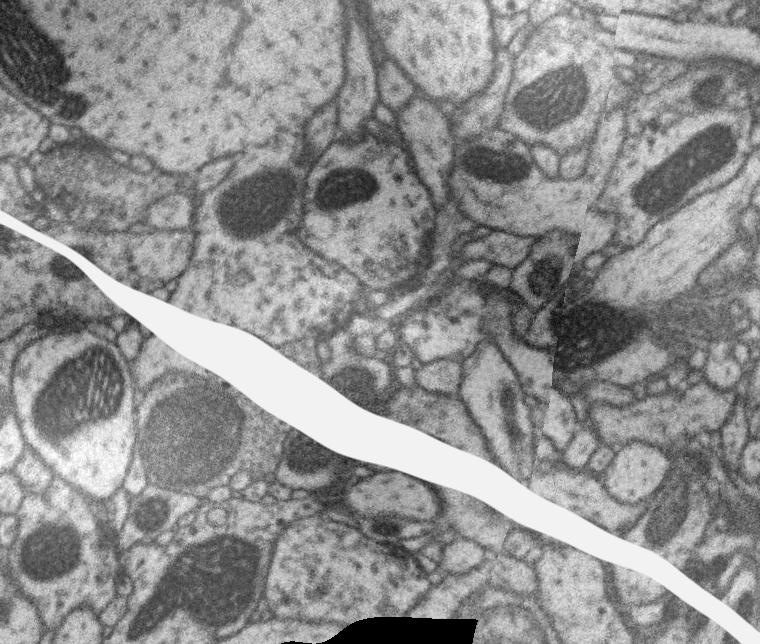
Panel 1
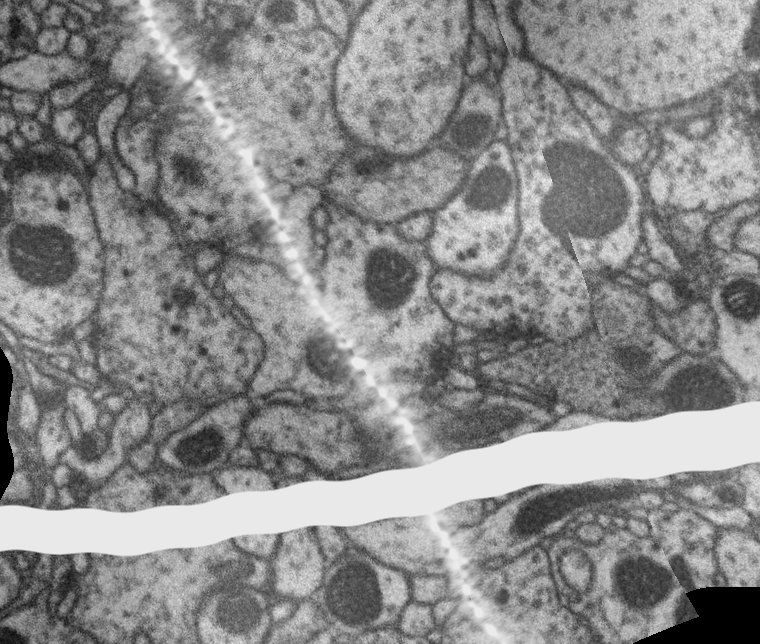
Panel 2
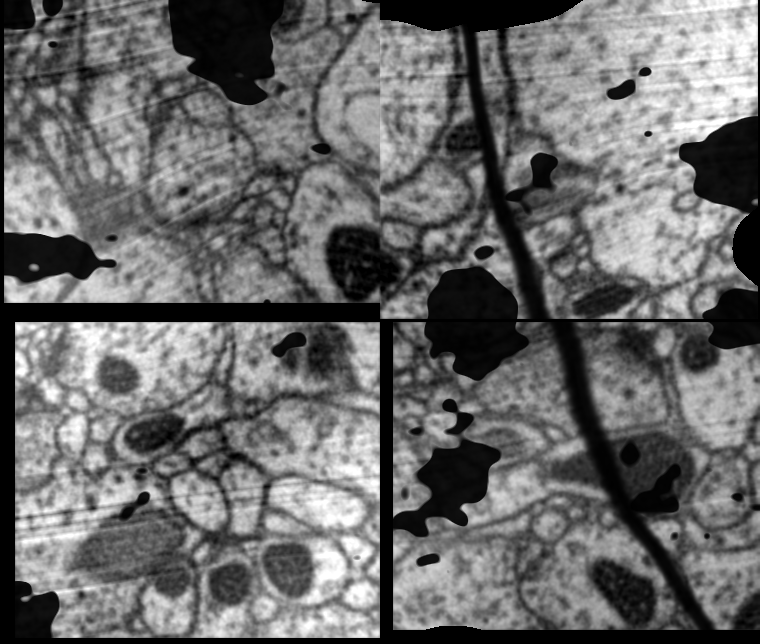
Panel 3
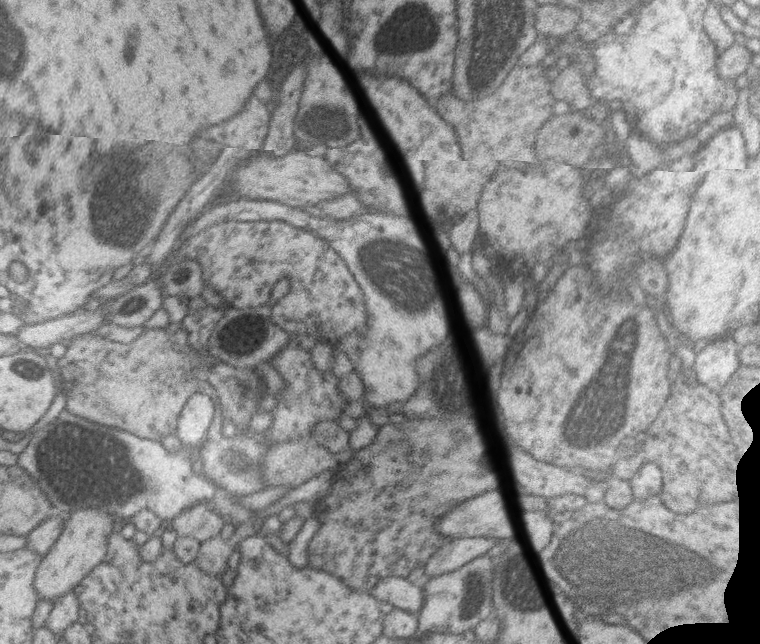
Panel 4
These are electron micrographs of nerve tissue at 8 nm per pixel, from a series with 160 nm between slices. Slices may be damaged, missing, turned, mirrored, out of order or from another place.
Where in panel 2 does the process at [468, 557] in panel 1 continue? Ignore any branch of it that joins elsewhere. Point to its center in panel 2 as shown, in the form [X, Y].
[419, 621]

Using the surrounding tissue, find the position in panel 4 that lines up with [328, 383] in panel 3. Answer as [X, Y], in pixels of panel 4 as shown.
[456, 407]

